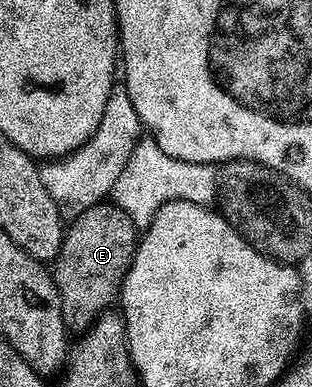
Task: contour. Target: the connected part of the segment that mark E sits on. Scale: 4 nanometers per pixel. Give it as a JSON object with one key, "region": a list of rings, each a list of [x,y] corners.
{"region":[[[110,200],[100,201],[80,212],[80,216],[65,227],[62,247],[52,263],[52,273],[67,331],[89,331],[99,314],[115,305],[139,237],[139,227],[135,226],[128,212]]]}

